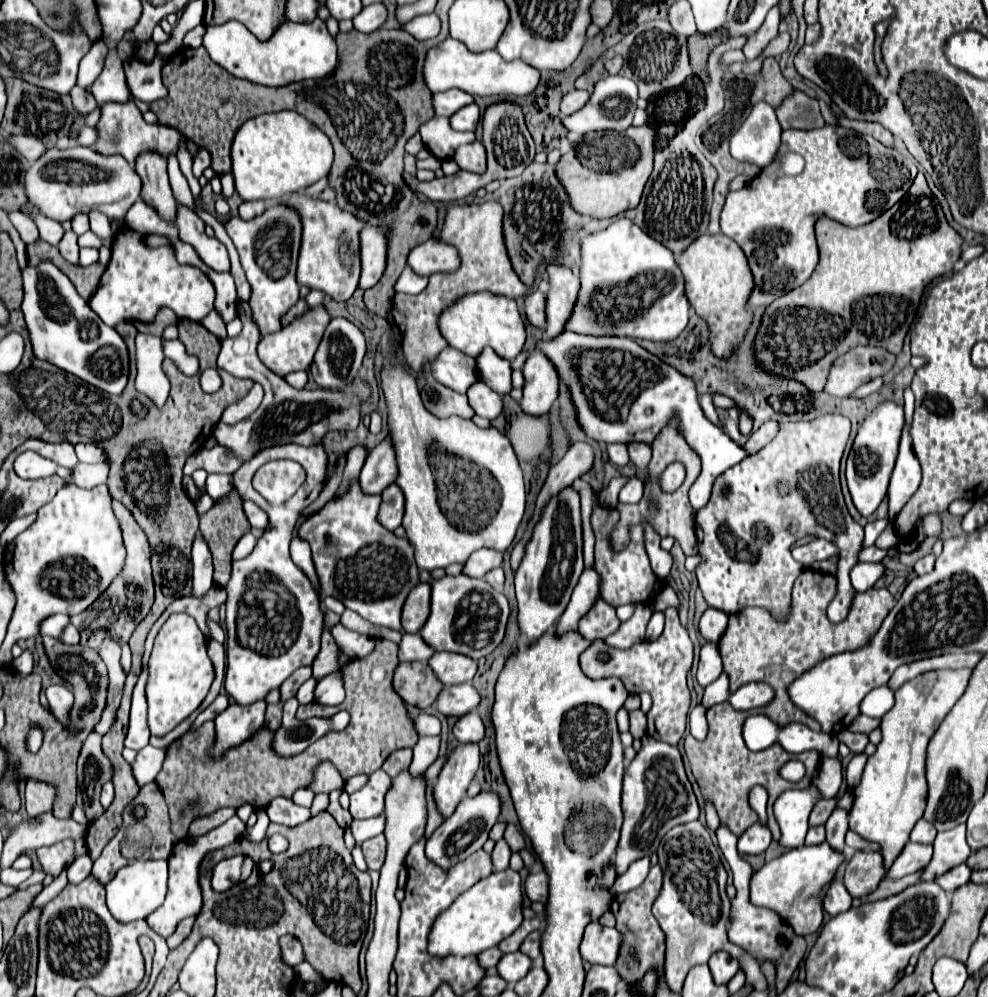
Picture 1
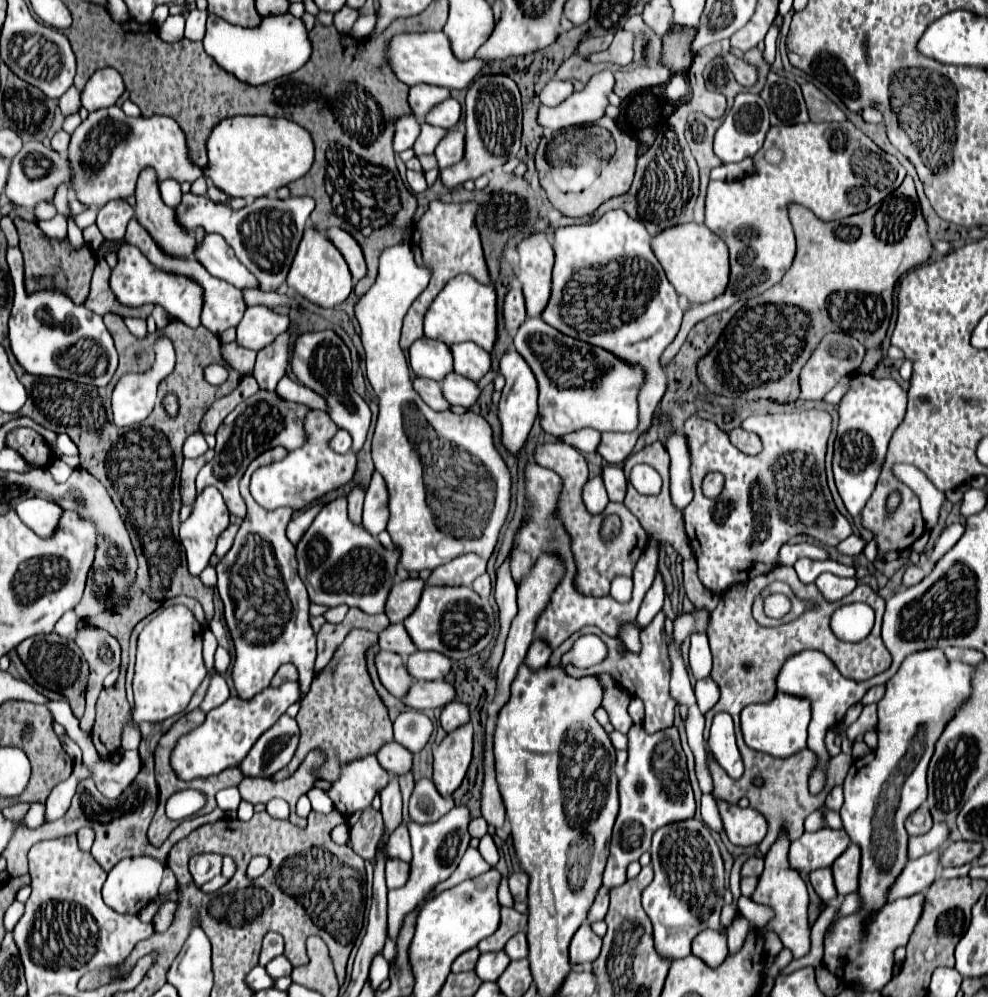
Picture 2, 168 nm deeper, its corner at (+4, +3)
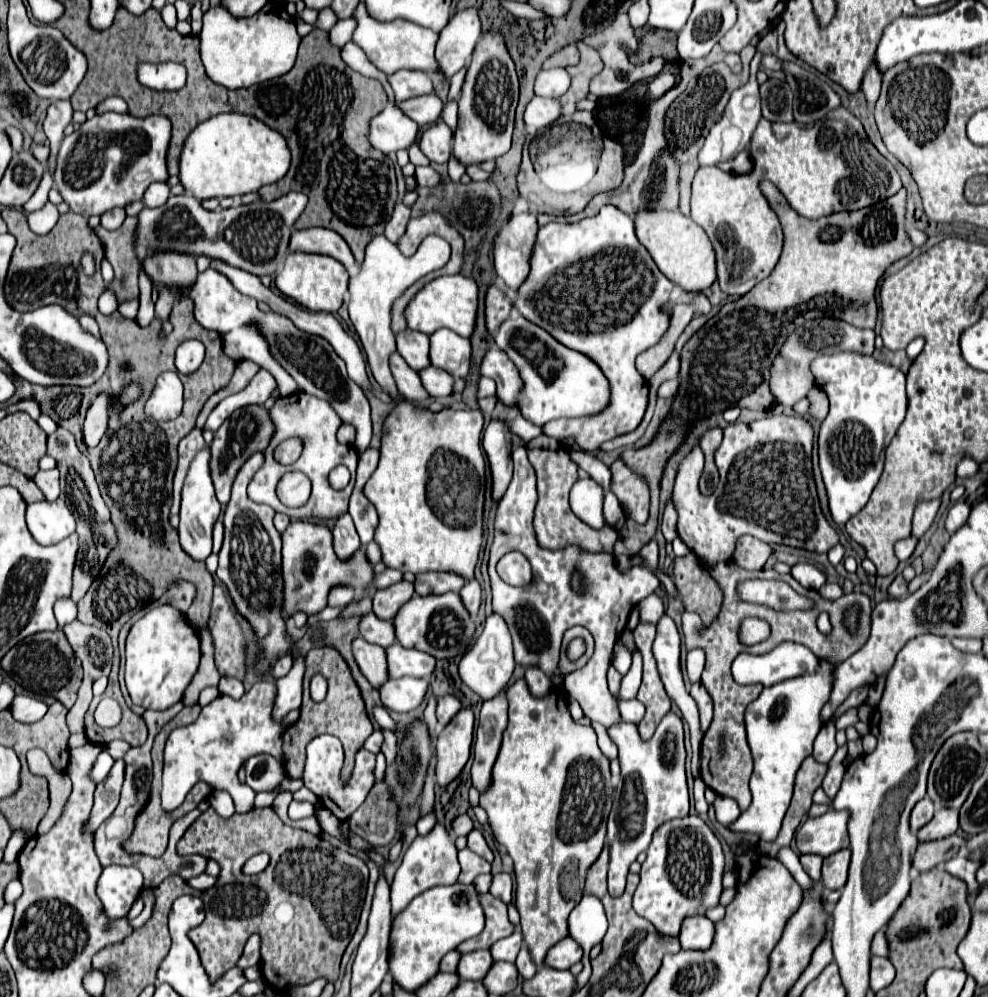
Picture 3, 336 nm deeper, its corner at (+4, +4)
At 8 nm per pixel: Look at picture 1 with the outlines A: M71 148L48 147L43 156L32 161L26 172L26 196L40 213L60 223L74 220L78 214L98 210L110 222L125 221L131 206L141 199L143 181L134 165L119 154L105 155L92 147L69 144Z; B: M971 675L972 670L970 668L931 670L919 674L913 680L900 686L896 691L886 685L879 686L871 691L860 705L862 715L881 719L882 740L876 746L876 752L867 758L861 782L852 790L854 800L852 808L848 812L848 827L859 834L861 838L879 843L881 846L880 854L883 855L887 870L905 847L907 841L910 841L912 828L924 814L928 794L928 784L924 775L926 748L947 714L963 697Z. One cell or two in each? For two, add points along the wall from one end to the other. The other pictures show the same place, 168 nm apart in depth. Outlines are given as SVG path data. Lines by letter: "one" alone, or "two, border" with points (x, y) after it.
A: one
B: two, border (895, 691), (893, 704), (882, 718)

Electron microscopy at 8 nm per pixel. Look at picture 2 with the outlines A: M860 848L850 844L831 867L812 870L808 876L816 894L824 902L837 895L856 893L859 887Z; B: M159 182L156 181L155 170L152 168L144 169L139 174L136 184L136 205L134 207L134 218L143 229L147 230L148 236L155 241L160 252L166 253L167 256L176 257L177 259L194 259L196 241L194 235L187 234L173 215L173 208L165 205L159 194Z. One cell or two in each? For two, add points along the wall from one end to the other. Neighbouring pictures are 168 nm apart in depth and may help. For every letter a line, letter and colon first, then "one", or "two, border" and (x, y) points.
A: two, border (830, 867), (834, 889), (838, 894)
B: one

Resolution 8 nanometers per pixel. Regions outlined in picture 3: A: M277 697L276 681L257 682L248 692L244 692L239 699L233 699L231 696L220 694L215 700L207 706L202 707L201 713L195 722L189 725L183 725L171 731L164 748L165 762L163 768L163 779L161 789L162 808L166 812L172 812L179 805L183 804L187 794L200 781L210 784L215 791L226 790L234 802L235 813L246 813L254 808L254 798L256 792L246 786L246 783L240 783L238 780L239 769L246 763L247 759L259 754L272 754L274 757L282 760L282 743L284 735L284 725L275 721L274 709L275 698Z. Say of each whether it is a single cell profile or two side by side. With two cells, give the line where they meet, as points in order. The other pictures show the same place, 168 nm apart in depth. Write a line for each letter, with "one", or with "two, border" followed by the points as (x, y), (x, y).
A: one

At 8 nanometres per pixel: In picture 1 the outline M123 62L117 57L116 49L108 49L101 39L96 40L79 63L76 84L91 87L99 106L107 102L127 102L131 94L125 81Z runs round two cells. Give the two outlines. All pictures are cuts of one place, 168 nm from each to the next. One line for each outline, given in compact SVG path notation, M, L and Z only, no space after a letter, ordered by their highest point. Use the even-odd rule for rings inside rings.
M101 39L94 41L93 47L79 63L76 80L78 86L83 88L92 87L93 82L97 80L97 77L103 71L108 50L107 45Z
M116 49L107 51L103 71L91 87L93 98L99 106L107 102L118 101L123 103L131 98L130 90L125 81L123 62L117 57Z

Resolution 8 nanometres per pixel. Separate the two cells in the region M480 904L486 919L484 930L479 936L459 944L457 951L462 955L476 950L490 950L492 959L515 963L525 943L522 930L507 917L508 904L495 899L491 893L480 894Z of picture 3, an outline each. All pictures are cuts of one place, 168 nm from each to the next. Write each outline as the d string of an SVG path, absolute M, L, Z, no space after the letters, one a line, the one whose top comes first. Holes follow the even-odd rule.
M491 893L480 894L480 904L483 907L485 924L484 930L465 942L459 944L457 951L468 954L476 950L490 950L491 945L511 936L516 930L516 925L511 922L507 914L507 905L500 899L495 899Z
M516 928L511 936L501 938L501 940L491 945L490 951L492 959L495 959L496 961L515 963L520 948L522 948L522 945L524 944L522 930Z

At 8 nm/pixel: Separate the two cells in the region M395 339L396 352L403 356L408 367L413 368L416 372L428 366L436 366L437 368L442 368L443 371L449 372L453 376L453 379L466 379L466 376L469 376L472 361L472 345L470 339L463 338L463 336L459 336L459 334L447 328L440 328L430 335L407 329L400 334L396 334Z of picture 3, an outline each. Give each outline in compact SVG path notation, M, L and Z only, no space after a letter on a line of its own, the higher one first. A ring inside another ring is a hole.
M447 328L430 334L431 348L428 353L431 365L449 372L453 379L469 376L472 361L472 345L468 338L459 336Z
M407 329L400 334L396 334L395 339L396 352L403 356L408 367L419 372L420 369L432 366L430 359L428 359L431 348L430 335Z

